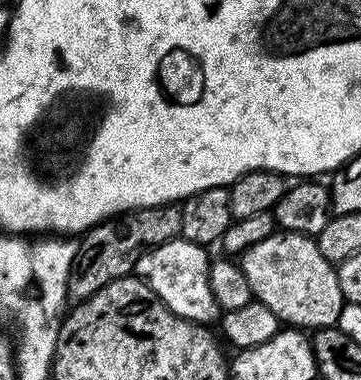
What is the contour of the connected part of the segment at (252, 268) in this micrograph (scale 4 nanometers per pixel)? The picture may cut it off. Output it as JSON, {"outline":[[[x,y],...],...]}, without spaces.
{"outline":[[[274,232],[271,237],[265,238],[245,251],[245,254],[240,256],[239,266],[247,277],[250,294],[258,302],[271,308],[282,324],[292,324],[289,322],[294,319],[298,323],[294,323],[298,328],[320,329],[332,328],[340,320],[345,302],[338,281],[338,270],[319,253],[316,238],[298,235],[296,232]]]}

